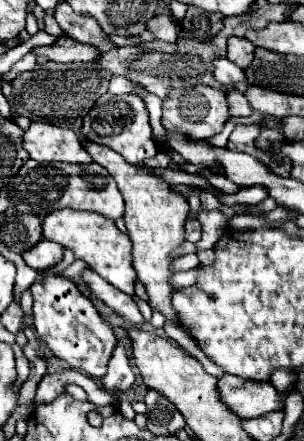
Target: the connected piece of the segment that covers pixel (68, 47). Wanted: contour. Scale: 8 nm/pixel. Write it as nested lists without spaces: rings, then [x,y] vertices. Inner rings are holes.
[[[61,37],[55,45],[49,47],[37,47],[33,49],[35,55],[43,55],[49,61],[57,63],[73,63],[73,61],[93,61],[99,57],[99,51],[91,47],[89,43],[79,43],[71,37]]]

